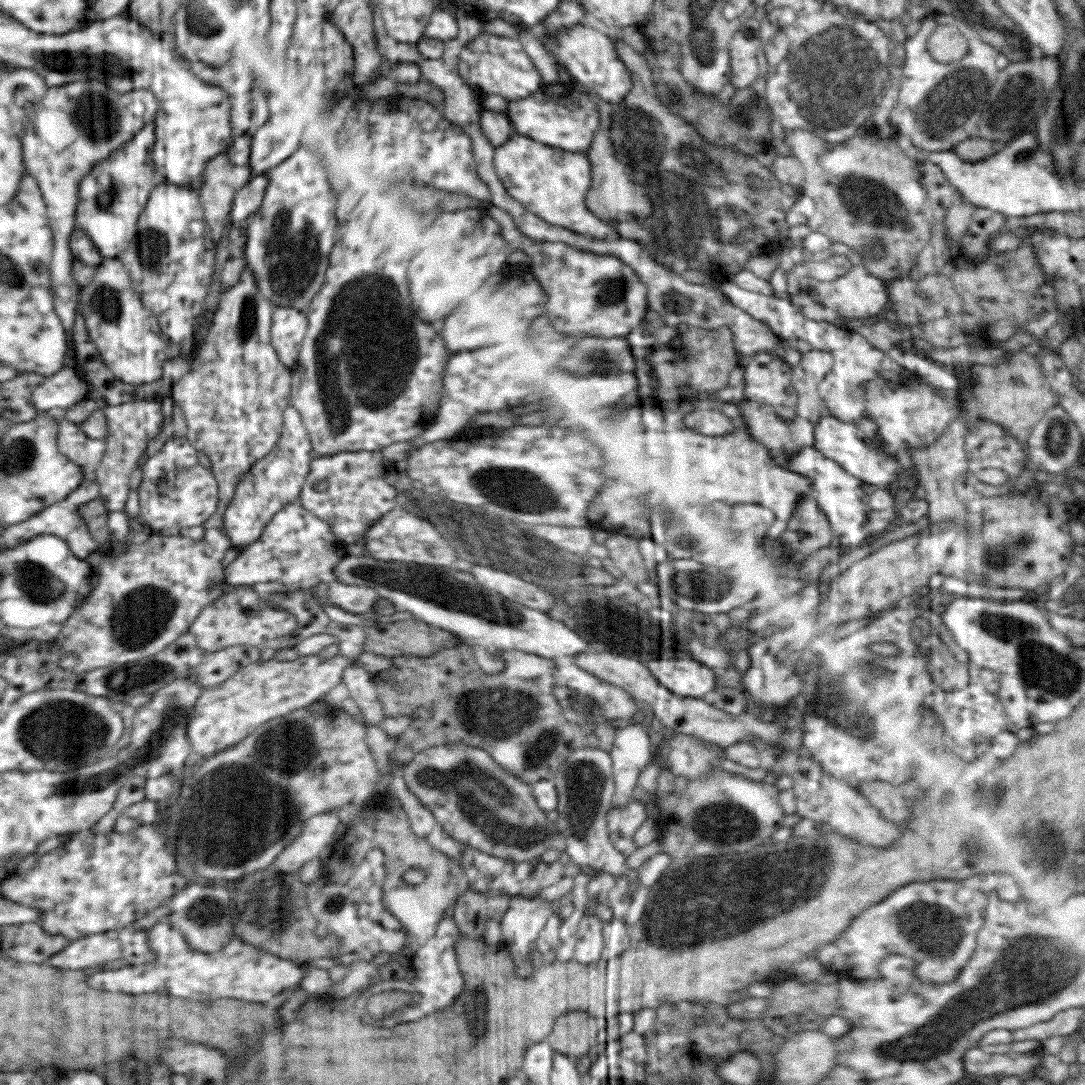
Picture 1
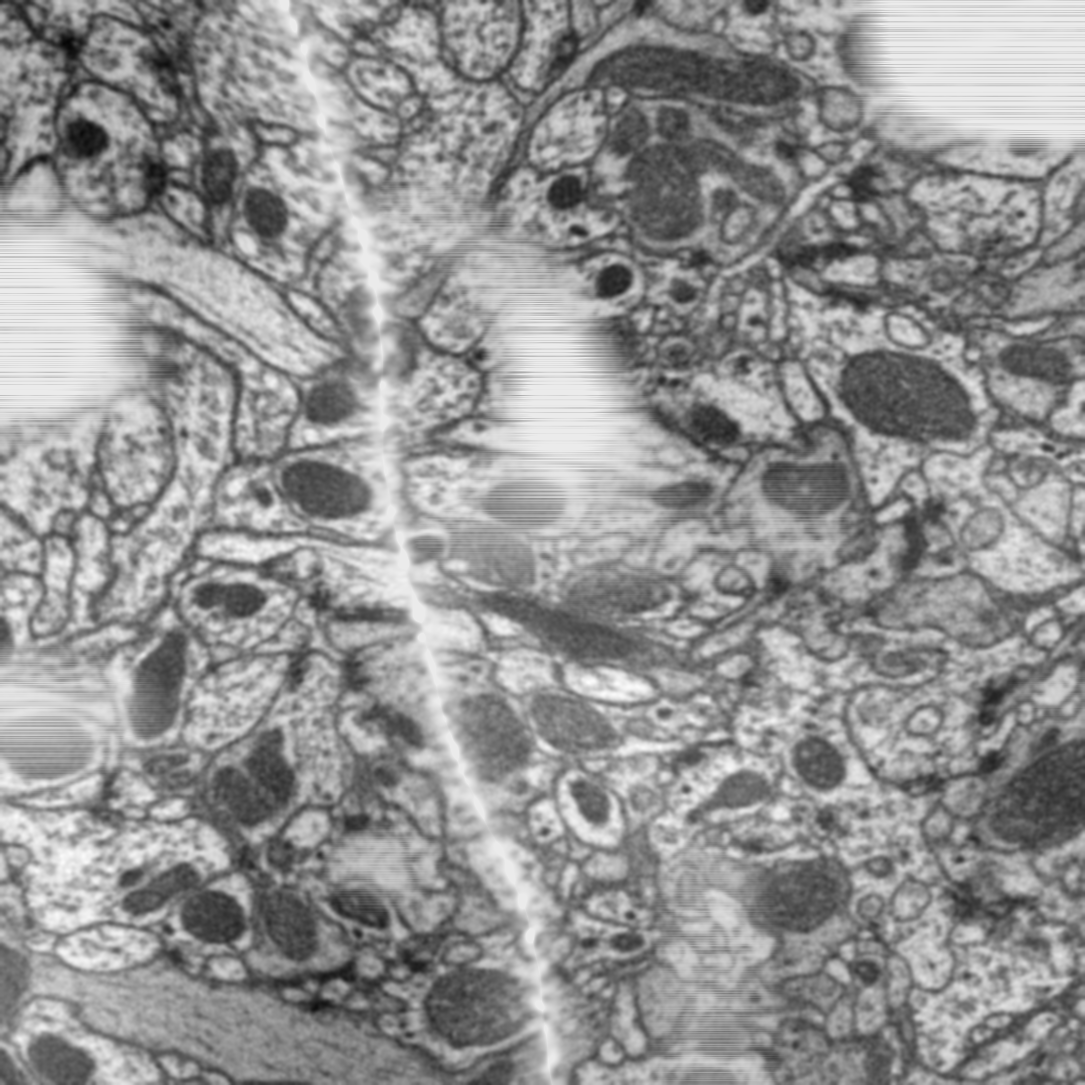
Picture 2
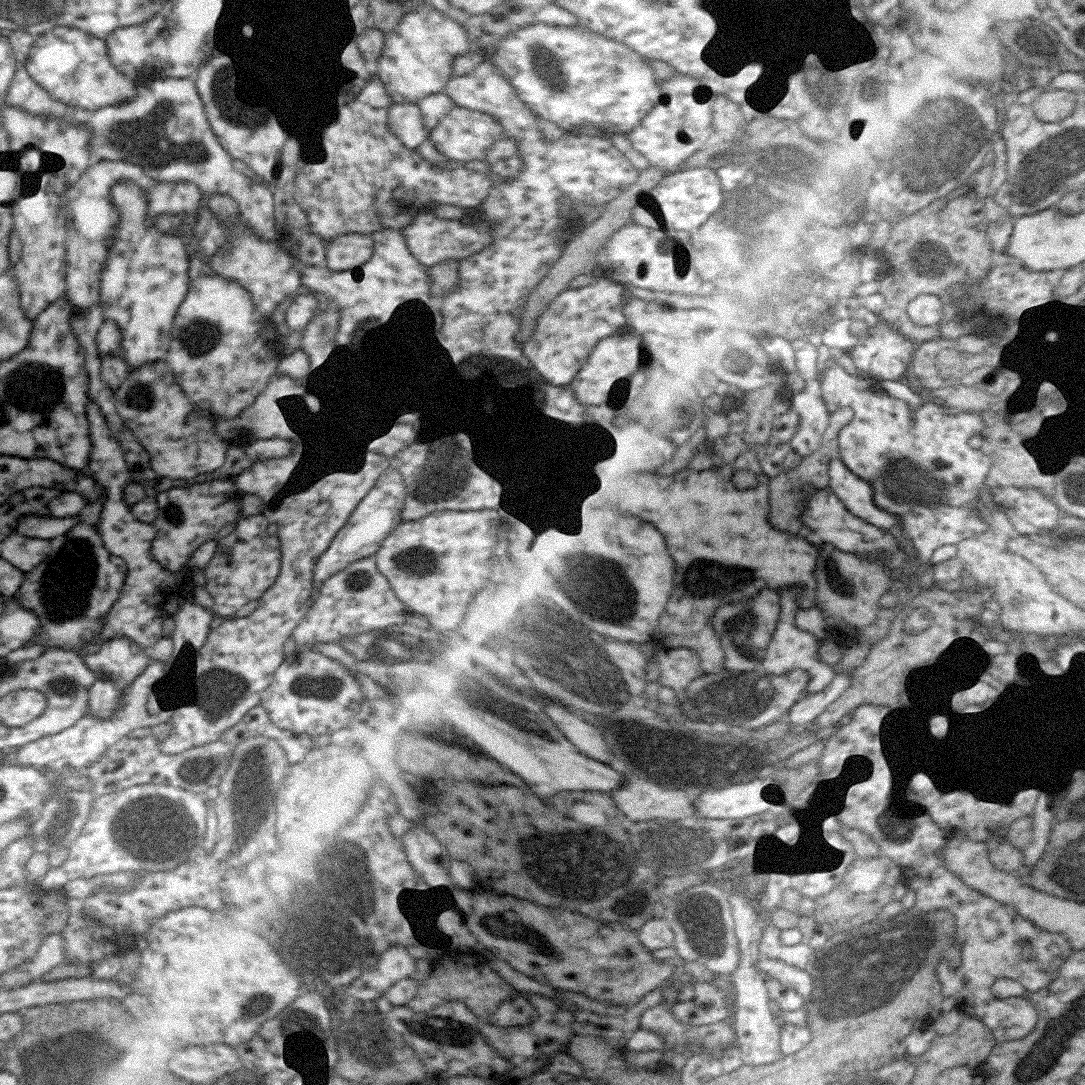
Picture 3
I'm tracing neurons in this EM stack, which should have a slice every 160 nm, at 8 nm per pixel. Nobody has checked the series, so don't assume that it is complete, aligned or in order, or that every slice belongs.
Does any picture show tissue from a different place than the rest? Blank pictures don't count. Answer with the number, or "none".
none

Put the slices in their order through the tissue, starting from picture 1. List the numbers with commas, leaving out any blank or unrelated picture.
1, 3, 2

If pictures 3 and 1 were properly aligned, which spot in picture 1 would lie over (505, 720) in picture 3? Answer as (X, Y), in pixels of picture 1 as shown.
(454, 600)

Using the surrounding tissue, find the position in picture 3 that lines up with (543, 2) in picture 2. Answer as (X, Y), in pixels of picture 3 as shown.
(669, 79)

